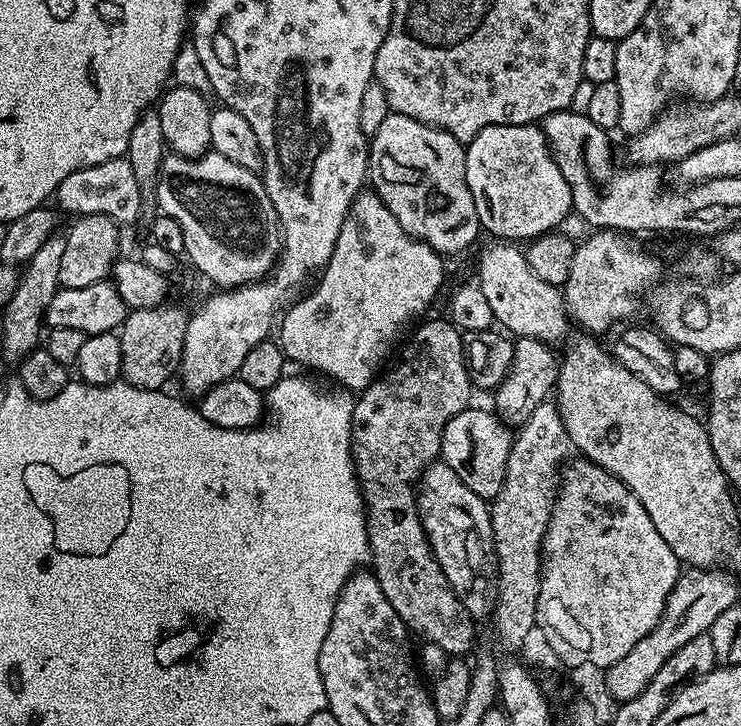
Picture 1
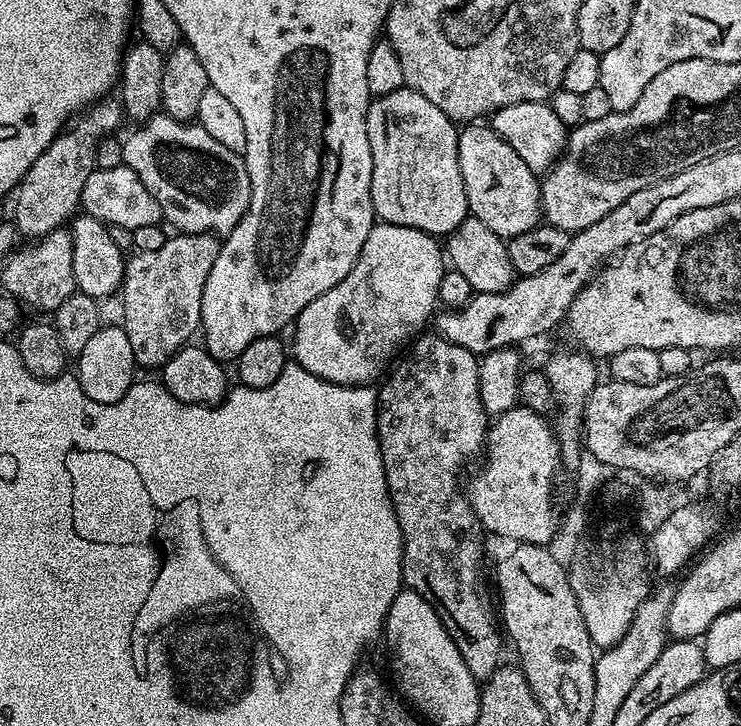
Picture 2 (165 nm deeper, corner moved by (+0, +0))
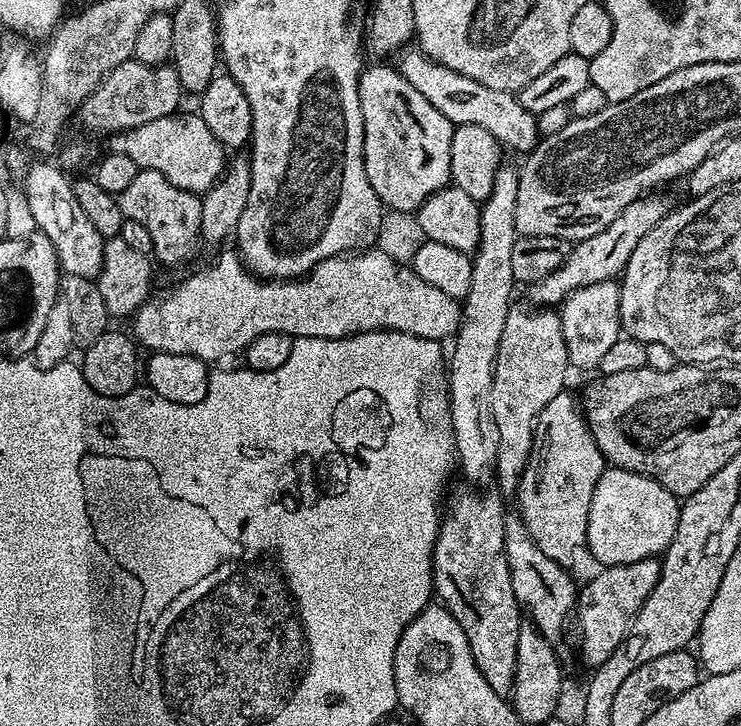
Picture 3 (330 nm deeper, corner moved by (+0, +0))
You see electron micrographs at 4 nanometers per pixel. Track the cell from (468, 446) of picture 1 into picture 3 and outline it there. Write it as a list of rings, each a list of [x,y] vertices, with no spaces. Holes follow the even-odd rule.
[[[559,392],[536,417],[536,432],[532,436],[532,458],[524,467],[524,475],[521,476],[520,484],[514,493],[515,499],[520,499],[518,515],[528,527],[530,538],[538,546],[538,550],[542,550],[546,558],[565,566],[571,565],[571,560],[580,551],[585,551],[588,542],[586,526],[590,518],[590,498],[594,498],[594,486],[598,486],[598,478],[602,478],[606,467],[604,455],[598,450],[587,419],[578,407],[577,397],[575,400],[570,392]]]

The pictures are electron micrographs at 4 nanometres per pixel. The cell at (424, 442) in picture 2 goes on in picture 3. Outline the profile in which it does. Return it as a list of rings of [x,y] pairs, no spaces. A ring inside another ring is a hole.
[[[472,490],[447,497],[436,545],[432,548],[432,586],[434,596],[462,626],[474,662],[490,682],[490,690],[507,697],[512,690],[518,658],[518,630],[522,609],[510,582],[510,566],[504,549],[506,509],[499,491]]]

